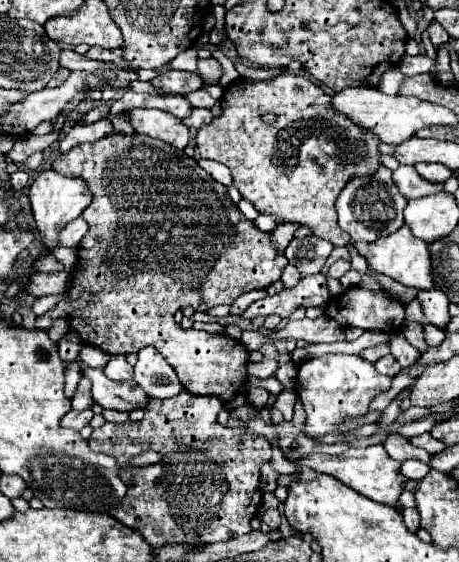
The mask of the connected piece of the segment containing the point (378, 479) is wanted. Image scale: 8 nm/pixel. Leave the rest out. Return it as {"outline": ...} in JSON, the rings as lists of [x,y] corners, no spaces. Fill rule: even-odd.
{"outline":[[[372,445],[372,447],[364,447],[364,449],[348,449],[344,455],[322,455],[322,453],[314,453],[306,459],[300,459],[298,463],[290,463],[286,458],[271,458],[271,465],[280,475],[293,474],[298,465],[306,465],[318,473],[326,473],[336,477],[338,481],[342,481],[344,485],[352,487],[354,491],[362,493],[364,497],[376,501],[376,503],[384,503],[384,505],[392,505],[396,509],[400,509],[398,505],[398,497],[404,491],[404,483],[408,481],[402,473],[400,473],[400,461],[390,459],[390,455],[386,453],[386,449],[382,445]]]}

